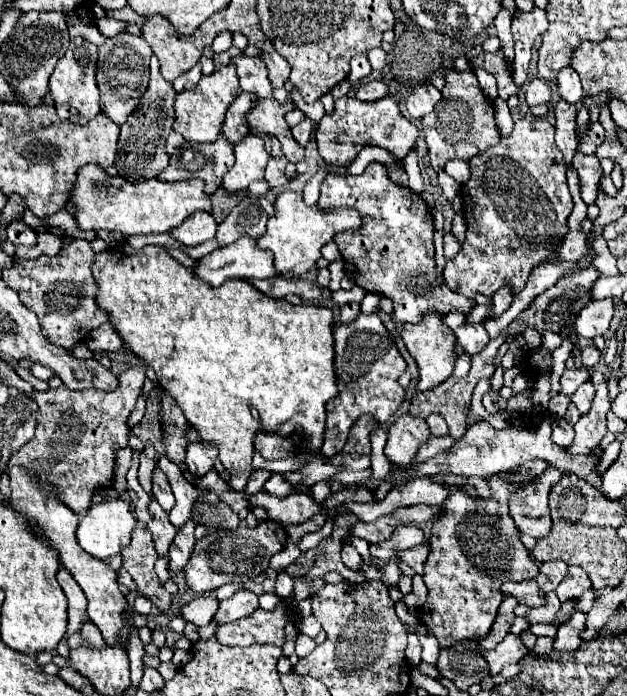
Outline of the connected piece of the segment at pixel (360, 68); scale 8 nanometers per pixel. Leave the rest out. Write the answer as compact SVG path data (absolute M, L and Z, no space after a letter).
M357 55L357 57L351 59L351 71L349 71L347 81L351 81L355 85L361 79L365 79L369 73L371 73L371 65L369 65L367 57L365 55Z

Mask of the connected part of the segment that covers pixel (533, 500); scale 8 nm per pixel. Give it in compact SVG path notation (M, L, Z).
M547 467L543 477L539 477L535 483L527 485L523 493L517 493L511 497L511 517L515 519L517 527L535 537L535 539L545 539L551 533L551 517L549 517L549 507L547 507L547 495L551 485L555 485L561 479L563 473L557 469Z

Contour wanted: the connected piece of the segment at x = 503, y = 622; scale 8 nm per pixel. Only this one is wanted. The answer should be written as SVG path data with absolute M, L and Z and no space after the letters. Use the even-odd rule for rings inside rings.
M505 597L505 599L503 599L503 605L499 607L497 619L495 619L491 631L487 633L487 637L483 637L481 647L485 647L485 649L495 649L497 643L503 641L503 637L509 633L511 623L513 623L513 619L515 619L515 615L513 615L513 609L515 609L515 607L517 607L517 599L515 599L515 597Z

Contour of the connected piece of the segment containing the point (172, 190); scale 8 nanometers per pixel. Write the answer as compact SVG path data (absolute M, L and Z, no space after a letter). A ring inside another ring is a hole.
M83 165L77 171L77 179L69 191L67 203L73 205L73 217L75 217L79 229L83 229L83 231L105 229L105 231L121 233L125 237L147 235L147 233L169 233L173 227L181 225L191 213L195 213L199 209L211 213L209 195L203 193L203 181L199 181L199 179L185 179L179 183L163 183L159 179L147 179L147 181L131 183L121 175L115 175L115 177L107 175L101 165Z

